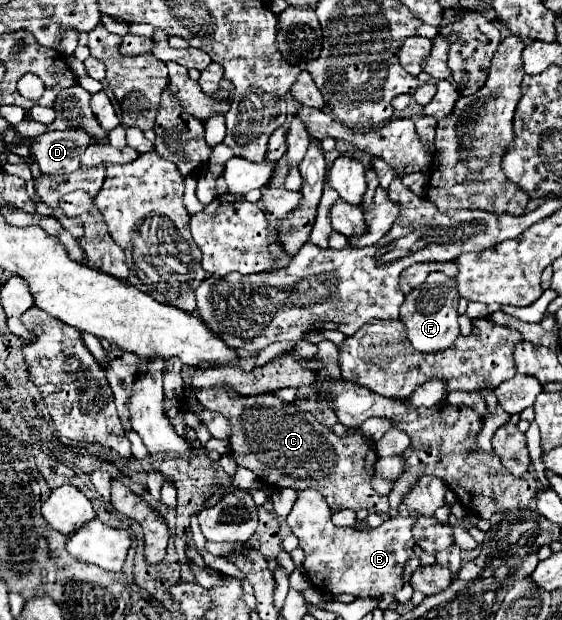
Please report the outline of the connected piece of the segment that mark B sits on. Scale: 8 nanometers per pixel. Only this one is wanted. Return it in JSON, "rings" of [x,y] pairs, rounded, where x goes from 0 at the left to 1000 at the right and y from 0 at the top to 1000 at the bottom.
{"rings":[[[753,768],[742,784],[721,800],[714,829],[681,842],[674,852],[600,852],[589,842],[589,819],[568,794],[546,787],[532,794],[511,845],[521,861],[532,868],[532,881],[543,890],[539,919],[557,942],[557,948],[589,958],[625,958],[635,965],[667,965],[681,958],[706,958],[717,948],[717,916],[721,906],[735,897],[738,868],[731,861],[738,832],[770,832],[778,819],[792,816],[792,781],[774,768]]]}

